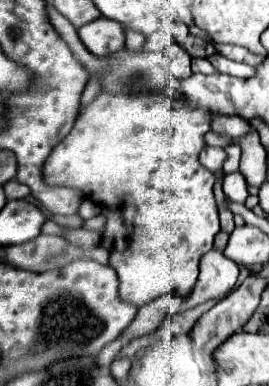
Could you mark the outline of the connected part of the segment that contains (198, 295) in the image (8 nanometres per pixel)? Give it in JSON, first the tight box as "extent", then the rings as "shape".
{"extent":[180,249,240,311],"shape":[[[210,249],[200,259],[200,279],[188,299],[182,303],[180,311],[196,307],[214,297],[226,297],[226,293],[234,287],[238,273],[240,269],[232,259],[224,257],[224,253],[218,249]]]}

